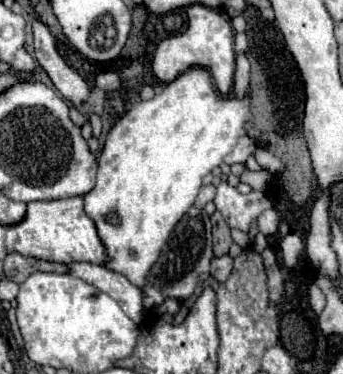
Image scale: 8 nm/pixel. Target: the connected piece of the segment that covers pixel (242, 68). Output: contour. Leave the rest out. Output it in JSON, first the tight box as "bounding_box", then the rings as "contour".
{"bounding_box":[233,55,249,95],"contour":[[[237,55],[237,69],[235,69],[235,83],[233,95],[247,95],[249,89],[249,61],[245,55]]]}

